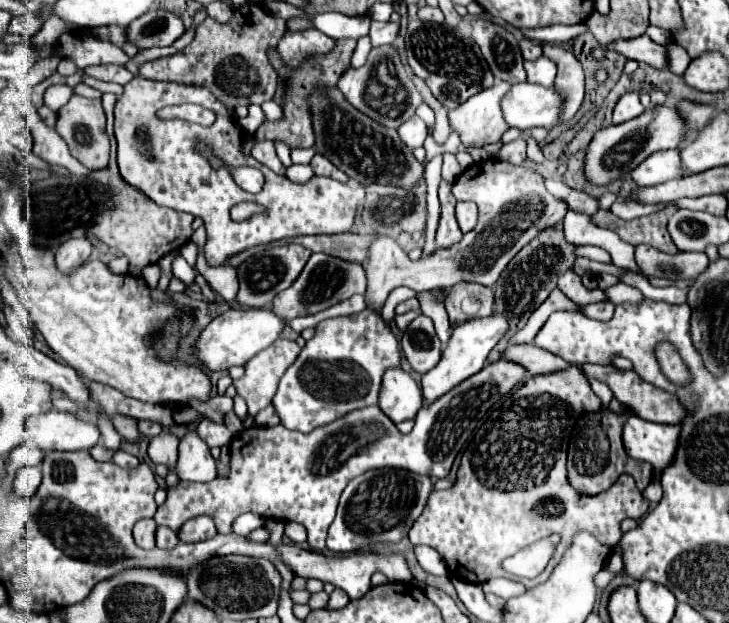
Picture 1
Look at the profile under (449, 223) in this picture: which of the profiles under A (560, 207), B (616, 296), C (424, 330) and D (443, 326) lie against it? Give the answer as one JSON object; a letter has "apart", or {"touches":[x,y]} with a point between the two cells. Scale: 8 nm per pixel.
{"A":{"touches":[451,246]},"B":"apart","C":"apart","D":"apart"}

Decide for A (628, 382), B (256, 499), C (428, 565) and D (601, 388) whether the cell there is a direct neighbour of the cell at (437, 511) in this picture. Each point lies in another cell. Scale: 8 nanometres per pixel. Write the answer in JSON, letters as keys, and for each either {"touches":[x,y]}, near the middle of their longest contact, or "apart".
{"A":{"touches":[584,373]},"B":{"touches":[515,387]},"C":{"touches":[438,553]},"D":{"touches":[595,394]}}

